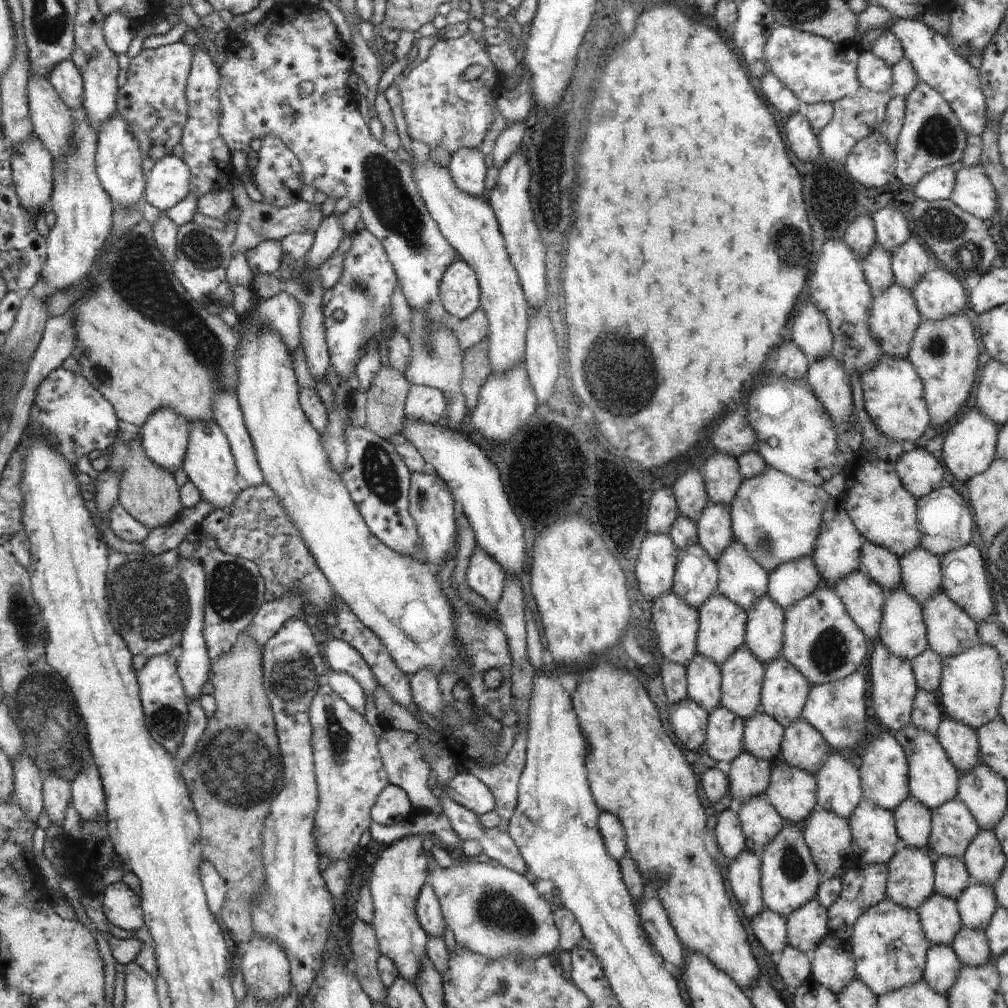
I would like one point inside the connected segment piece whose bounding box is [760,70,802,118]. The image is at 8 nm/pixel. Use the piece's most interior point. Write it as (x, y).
(780, 97)

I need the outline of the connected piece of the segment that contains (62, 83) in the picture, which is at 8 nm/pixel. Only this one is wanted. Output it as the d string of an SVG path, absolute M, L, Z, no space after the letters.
M71 59L55 64L46 77L66 106L70 109L82 107L83 78Z

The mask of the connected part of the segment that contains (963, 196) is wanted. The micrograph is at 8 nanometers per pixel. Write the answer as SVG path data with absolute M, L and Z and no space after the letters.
M957 166L955 174L955 187L953 188L951 197L949 198L956 206L959 206L964 212L970 213L972 216L980 220L988 220L996 214L998 208L997 192L993 187L992 181L986 176L983 168L976 167L965 169Z

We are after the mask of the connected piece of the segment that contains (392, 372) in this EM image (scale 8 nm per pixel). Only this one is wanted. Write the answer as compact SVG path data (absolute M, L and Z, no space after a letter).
M381 365L367 392L367 426L386 439L399 433L405 416L405 400L411 384L392 365Z

